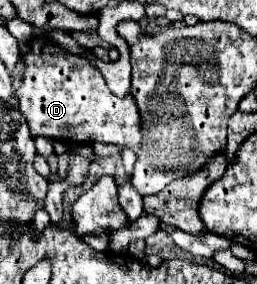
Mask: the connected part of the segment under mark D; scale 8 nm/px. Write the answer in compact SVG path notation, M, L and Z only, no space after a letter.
M33 37L25 55L25 81L17 89L19 109L27 117L31 135L71 143L113 143L121 149L141 151L141 115L131 93L117 97L109 91L103 73L87 59L67 55L49 37Z

